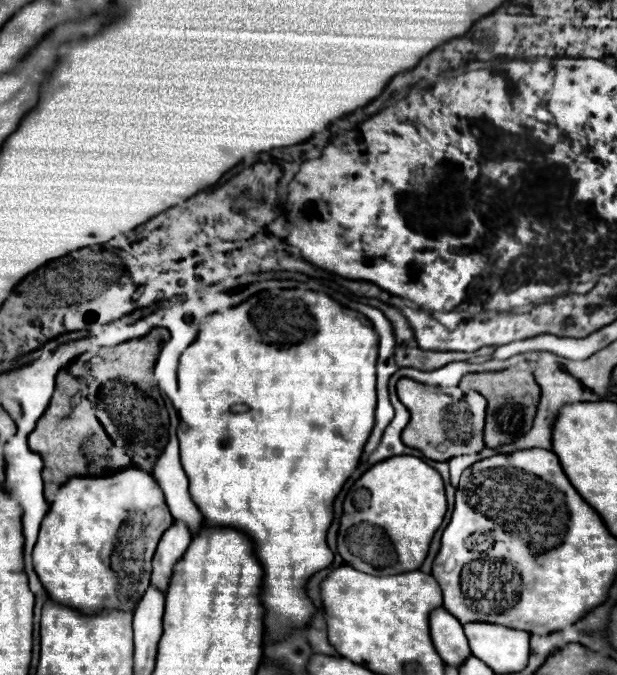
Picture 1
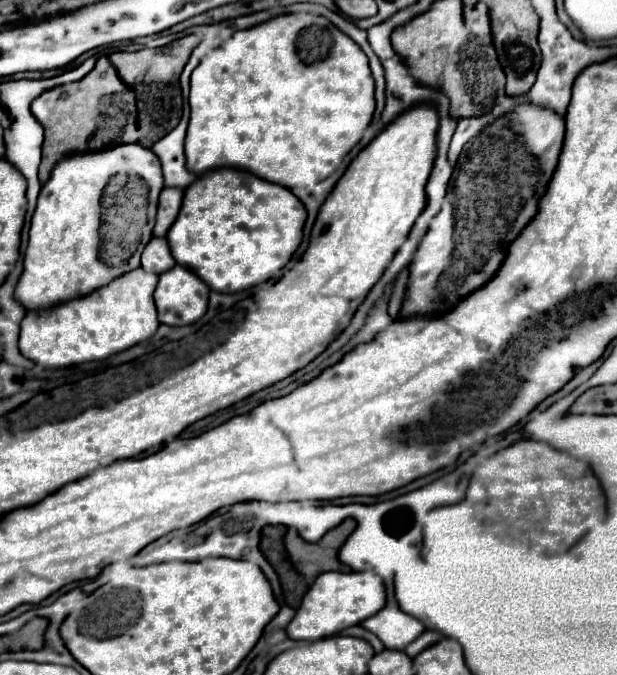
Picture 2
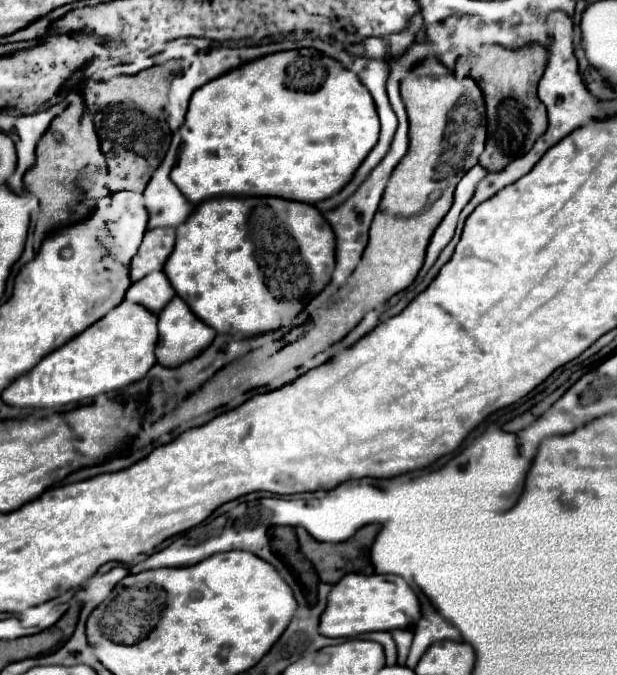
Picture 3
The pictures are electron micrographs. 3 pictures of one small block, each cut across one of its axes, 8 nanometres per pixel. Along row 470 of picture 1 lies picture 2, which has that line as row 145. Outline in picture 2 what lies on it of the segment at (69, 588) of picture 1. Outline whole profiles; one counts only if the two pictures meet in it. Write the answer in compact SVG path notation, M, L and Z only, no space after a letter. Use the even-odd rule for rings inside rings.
M138 142L118 144L114 148L98 152L76 152L62 156L54 164L48 182L42 186L38 206L32 216L30 242L24 256L24 272L16 286L16 298L24 304L24 308L38 310L42 306L68 302L76 296L84 296L100 286L106 286L118 274L126 274L128 270L138 268L140 254L152 236L152 222L154 222L152 216L156 214L158 194L162 188L164 178L158 156ZM100 194L102 194L102 226L100 226Z

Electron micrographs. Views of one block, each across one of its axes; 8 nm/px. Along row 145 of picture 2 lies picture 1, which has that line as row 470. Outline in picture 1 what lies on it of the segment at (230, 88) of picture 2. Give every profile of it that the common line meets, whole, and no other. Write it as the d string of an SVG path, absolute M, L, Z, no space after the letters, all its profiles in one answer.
M276 290L272 292L270 298L264 294L256 294L236 308L228 308L228 310L212 314L200 326L198 340L180 358L180 366L178 366L180 398L176 400L176 408L180 414L178 440L180 440L182 466L190 480L190 494L196 506L200 508L204 522L210 528L234 528L250 536L254 544L254 554L264 568L260 600L266 610L264 626L266 626L268 638L274 642L284 640L288 632L292 632L294 628L306 628L314 616L314 604L306 596L304 584L316 572L328 568L334 560L334 554L326 544L326 534L334 520L334 498L340 494L348 478L358 468L360 456L364 452L364 444L368 442L368 436L376 422L376 358L378 358L378 332L374 330L372 322L360 312L346 310L332 298L310 292L310 290Z

